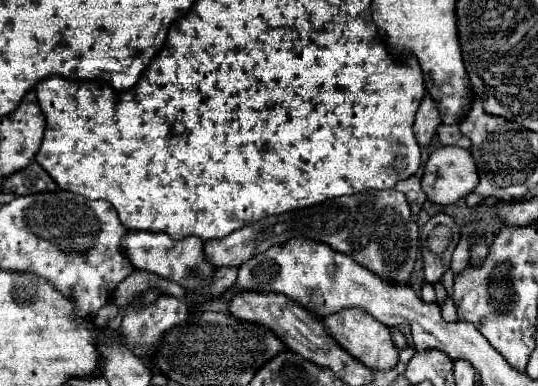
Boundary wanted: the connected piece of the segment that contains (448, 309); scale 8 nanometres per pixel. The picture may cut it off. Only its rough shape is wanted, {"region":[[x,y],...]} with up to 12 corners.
{"region":[[451,298],[443,302],[445,322],[457,322],[457,308]]}

